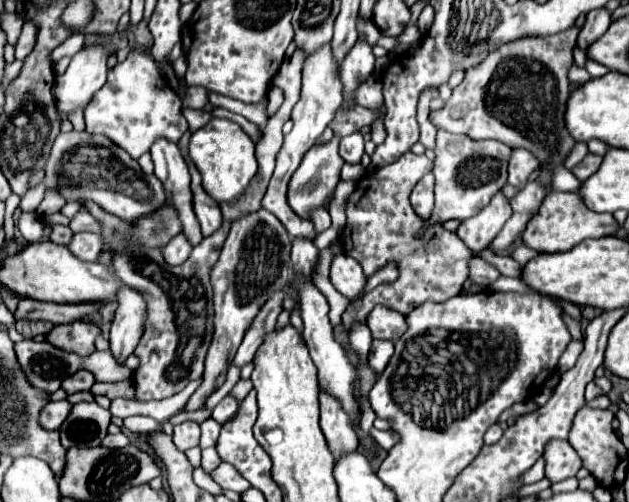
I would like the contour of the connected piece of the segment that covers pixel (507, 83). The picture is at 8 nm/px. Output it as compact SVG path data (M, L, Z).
M573 25L573 27L565 29L565 31L555 33L555 35L549 35L549 37L521 37L521 39L515 39L515 41L511 41L511 43L505 43L505 45L493 49L479 65L469 67L469 69L465 71L463 81L453 89L453 95L451 95L451 99L445 103L445 107L439 109L439 111L435 111L435 113L431 113L431 123L433 123L435 127L441 127L441 129L451 131L451 133L465 133L465 135L469 135L471 139L497 139L497 141L509 145L511 149L527 149L527 151L533 153L535 159L539 161L541 173L539 173L537 181L539 181L547 191L551 191L551 189L553 189L553 171L551 171L547 165L563 165L565 159L567 159L567 155L569 155L569 153L573 151L573 147L577 145L577 141L571 137L571 133L569 133L569 129L567 129L567 125L565 125L565 109L567 109L567 99L569 99L569 79L567 79L567 73L569 73L569 69L571 69L571 65L573 65L573 47L575 47L577 35L579 35L579 27Z

